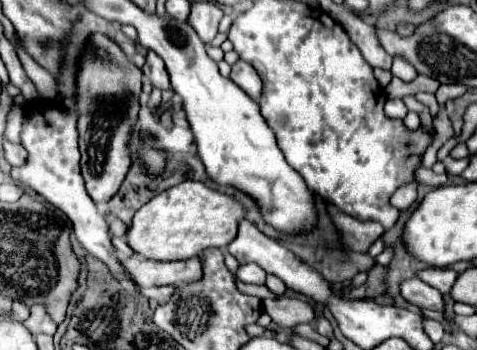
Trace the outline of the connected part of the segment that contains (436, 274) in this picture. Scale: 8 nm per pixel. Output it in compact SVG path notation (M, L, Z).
M442 267L442 269L424 269L424 271L418 273L418 277L424 283L428 283L430 287L438 289L442 295L448 295L454 281L456 281L456 277L458 277L458 273L448 269L448 267Z

